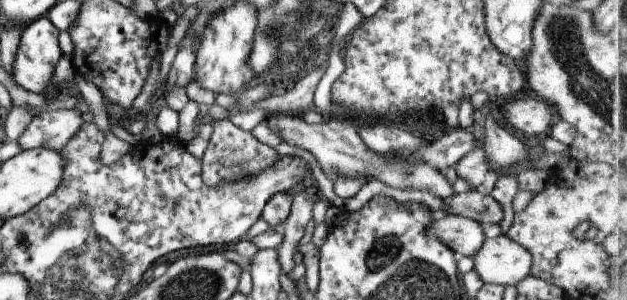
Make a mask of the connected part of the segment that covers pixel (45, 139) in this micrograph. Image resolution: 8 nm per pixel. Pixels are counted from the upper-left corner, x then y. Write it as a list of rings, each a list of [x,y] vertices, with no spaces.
[[[74,109],[42,110],[34,115],[25,132],[16,141],[22,151],[48,147],[60,151],[85,124]]]

